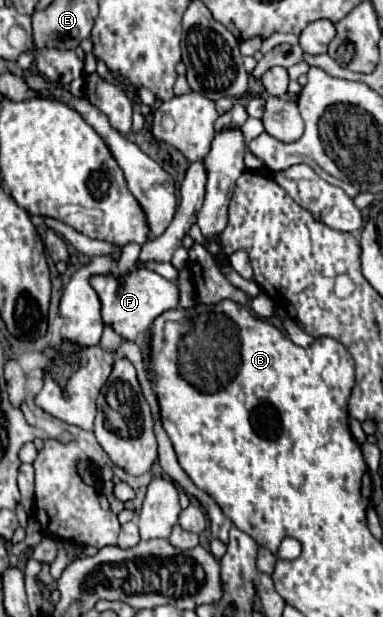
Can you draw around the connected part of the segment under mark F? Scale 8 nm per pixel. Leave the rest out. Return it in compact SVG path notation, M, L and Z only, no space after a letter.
M134 268L126 272L124 278L118 278L116 274L104 274L104 276L92 276L90 278L92 288L96 290L100 302L102 302L102 320L106 326L112 326L114 332L118 332L124 340L136 342L140 334L144 334L156 316L162 312L178 306L178 286L162 278L160 274L148 270L148 268Z

